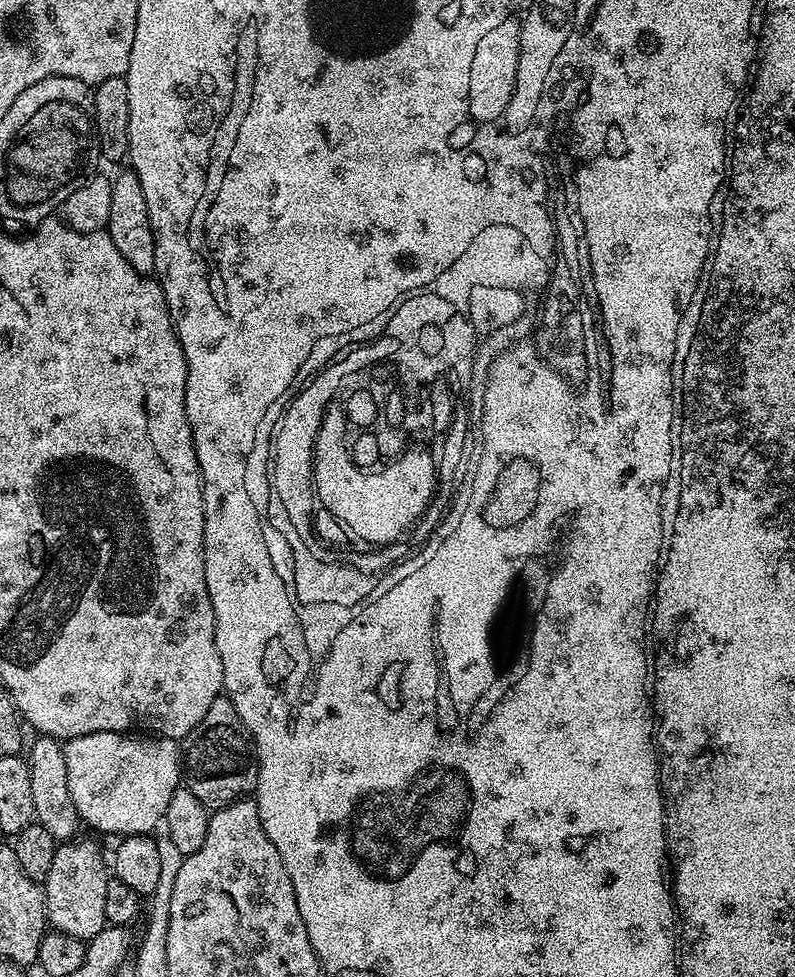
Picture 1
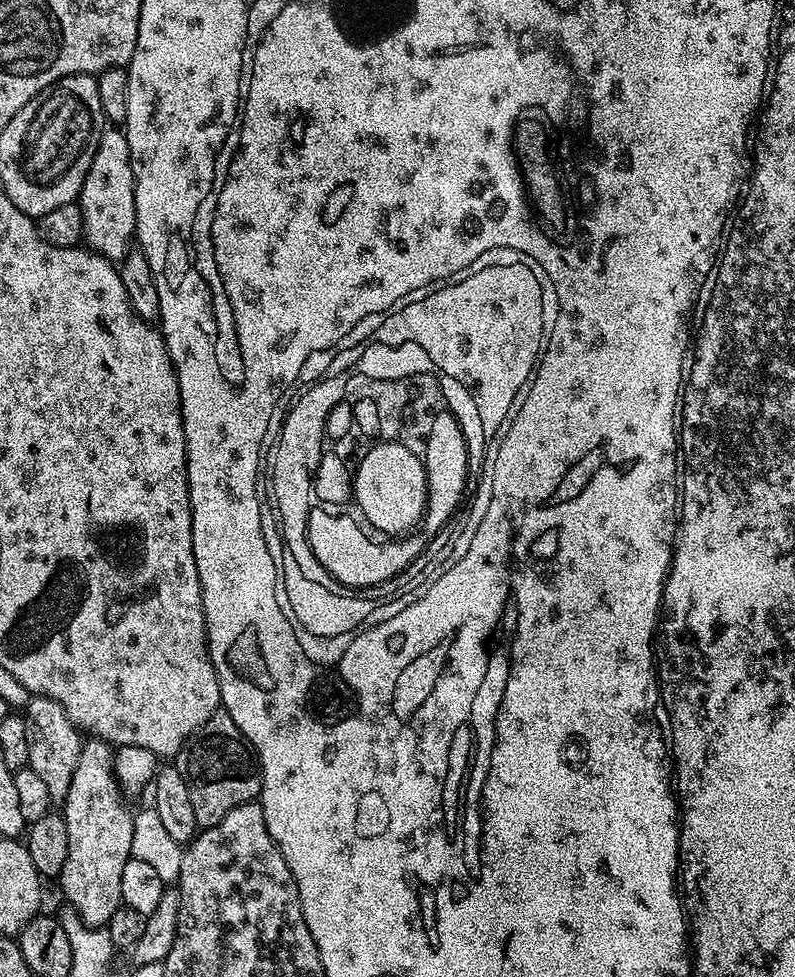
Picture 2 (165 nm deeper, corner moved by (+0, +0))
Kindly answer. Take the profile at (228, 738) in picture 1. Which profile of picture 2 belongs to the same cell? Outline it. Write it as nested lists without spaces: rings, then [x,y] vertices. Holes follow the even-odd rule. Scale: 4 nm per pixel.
[[[223,710],[211,718],[184,741],[174,757],[174,767],[186,778],[190,802],[194,802],[197,829],[218,826],[230,810],[253,803],[260,795],[260,765],[242,730],[234,726],[234,718]]]

